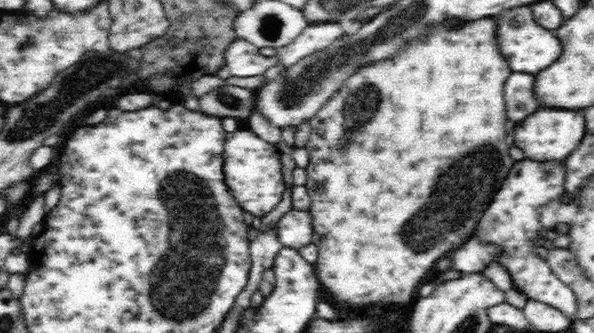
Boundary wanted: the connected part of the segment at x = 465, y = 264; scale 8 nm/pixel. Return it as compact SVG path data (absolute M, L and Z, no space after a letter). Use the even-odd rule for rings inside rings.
M475 237L469 239L455 252L449 254L452 259L451 268L462 272L464 275L483 274L489 264L489 256L495 252L495 247L485 247Z

